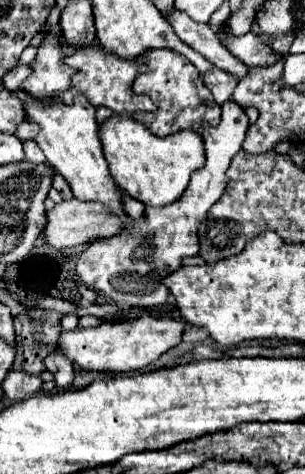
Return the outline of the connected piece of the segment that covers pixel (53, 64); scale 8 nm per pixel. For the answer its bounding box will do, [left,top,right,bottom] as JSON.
[20,24,132,226]

